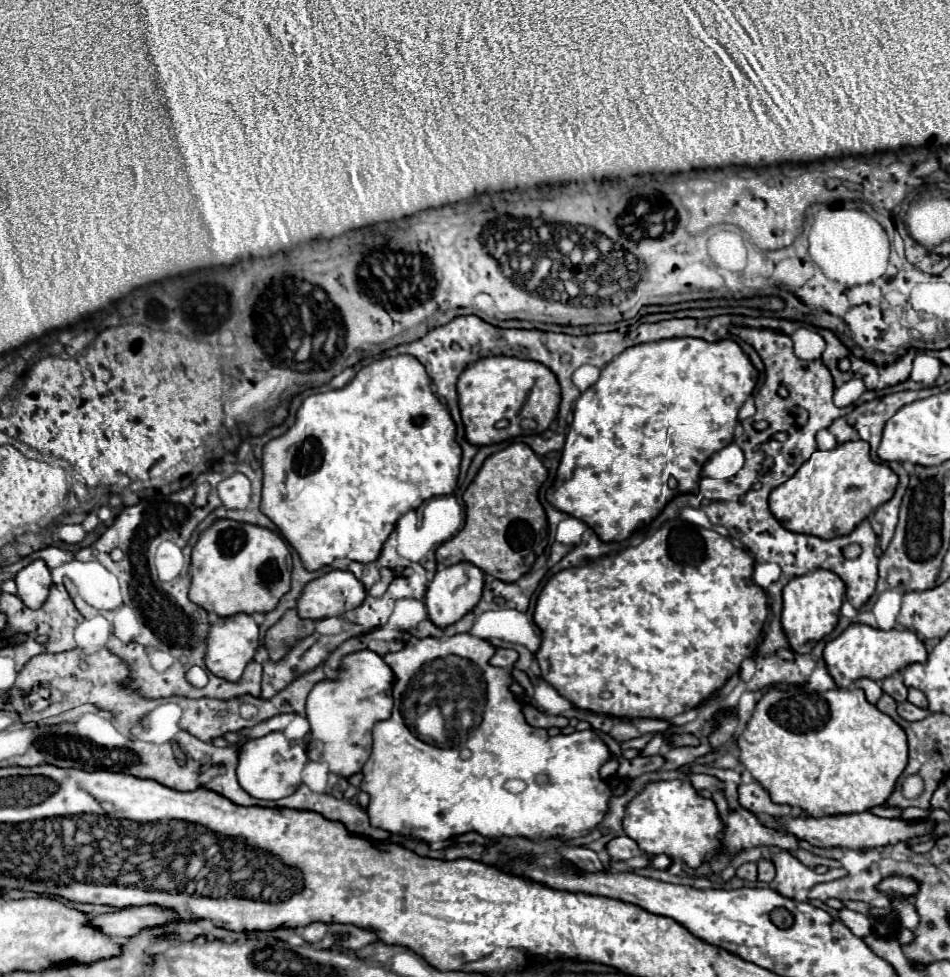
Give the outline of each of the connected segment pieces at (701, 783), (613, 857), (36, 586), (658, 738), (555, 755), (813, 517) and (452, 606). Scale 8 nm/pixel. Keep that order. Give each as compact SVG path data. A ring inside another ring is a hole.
M691 773L691 775L689 775L689 783L691 783L695 789L717 789L717 787L719 787L719 781L717 781L715 777L699 775L699 773Z
M619 835L619 837L613 837L607 845L605 845L605 853L609 855L609 861L625 861L625 859L631 859L635 855L643 855L637 847L637 843L627 837L627 835Z
M37 559L31 565L27 565L25 569L21 569L15 575L15 583L17 583L19 599L29 609L39 609L47 601L49 589L53 587L51 573L41 559Z
M657 733L641 751L641 756L648 757L660 754L664 749L664 740L661 733Z
M459 633L447 639L427 637L413 647L403 647L401 651L387 653L383 657L395 673L395 705L393 715L373 727L373 753L369 757L369 763L365 763L363 767L365 777L361 789L369 793L367 813L373 827L423 841L429 845L429 849L439 851L457 845L455 837L469 831L481 833L485 837L527 837L531 841L547 841L553 837L573 839L587 835L603 821L611 799L609 785L599 777L601 765L611 759L607 745L593 729L549 737L545 729L531 727L523 717L517 697L509 689L513 683L511 671L489 665L489 659L493 655L495 647L489 641L473 637L469 633ZM429 665L435 665L435 675L429 675ZM425 697L433 697L431 705L437 705L445 719L441 743L427 743L435 749L421 747L421 739L409 731L405 717L405 711L409 711L411 705L417 705L419 699ZM465 703L471 703L473 707L457 707ZM463 747L471 751L467 759L461 757ZM509 779L523 779L529 787L521 795L509 793L505 789L505 783Z
M849 441L831 451L815 451L799 471L771 491L769 509L777 521L795 533L821 539L849 535L875 509L889 501L897 487L897 475L881 463L873 463L867 441Z
M463 561L457 565L445 567L443 571L439 569L435 573L433 581L427 585L427 593L425 593L425 605L429 611L429 619L441 629L457 623L463 615L467 615L479 603L479 599L483 595L483 585L485 585L483 571L477 569L473 563Z

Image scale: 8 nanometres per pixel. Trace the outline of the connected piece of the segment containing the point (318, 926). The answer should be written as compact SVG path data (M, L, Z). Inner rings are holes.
M311 923L311 925L303 927L299 933L301 933L301 937L303 937L307 943L317 943L317 941L321 941L321 939L325 937L327 925L325 925L325 923Z

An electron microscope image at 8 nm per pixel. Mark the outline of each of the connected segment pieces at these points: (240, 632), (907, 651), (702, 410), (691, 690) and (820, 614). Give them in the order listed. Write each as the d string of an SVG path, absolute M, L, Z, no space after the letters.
M241 613L235 617L217 619L217 623L211 625L211 633L209 633L209 645L207 645L207 655L205 655L207 669L225 681L237 683L247 663L253 661L257 647L259 647L259 627L251 615Z
M851 625L837 639L833 639L825 645L823 657L825 657L827 669L829 669L831 677L835 679L837 687L847 689L857 679L867 677L873 681L883 681L913 663L925 663L929 653L927 653L923 641L913 631L907 631L907 629L881 631L881 629L873 629L867 625Z
M685 337L685 339L663 339L663 341L655 341L655 343L641 343L641 345L625 349L609 365L605 365L599 381L595 385L591 385L585 393L581 393L581 397L575 401L573 423L569 427L567 441L565 441L565 447L561 453L559 471L557 471L557 483L561 483L561 485L547 493L547 501L555 509L587 523L601 541L605 541L605 543L625 541L633 531L647 527L665 509L665 505L669 501L673 501L677 495L685 495L685 493L697 495L699 493L699 479L701 479L703 465L709 461L709 457L713 453L721 451L723 447L727 447L733 441L733 433L739 423L737 413L739 413L741 405L747 401L747 397L751 395L755 383L757 383L757 369L753 367L749 355L743 353L743 349L733 341L707 343L703 339Z
M675 519L675 521L669 521L663 529L655 531L637 547L629 547L619 555L605 557L583 567L571 567L571 569L559 571L543 587L537 599L535 613L533 613L533 619L541 629L541 649L535 655L541 667L541 677L579 709L603 713L609 717L621 717L629 721L673 719L675 715L685 713L685 707L693 709L701 705L707 697L711 697L717 689L721 689L733 673L739 671L739 665L743 663L743 659L751 659L755 655L757 645L761 641L761 633L767 625L769 607L767 607L765 591L753 583L753 577L751 577L753 569L755 569L755 561L749 557L749 553L735 547L729 539L721 537L717 531L691 525L683 519Z
M817 569L807 575L793 577L789 585L785 585L781 625L795 653L809 653L817 641L821 641L835 629L843 599L845 599L845 583L841 581L841 577L837 577L827 569Z

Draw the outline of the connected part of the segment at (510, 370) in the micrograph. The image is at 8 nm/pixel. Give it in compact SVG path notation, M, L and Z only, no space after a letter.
M485 357L477 361L461 373L457 393L465 439L477 447L521 437L523 419L535 419L539 431L549 429L561 401L561 387L553 371L537 361L521 361L517 357Z

